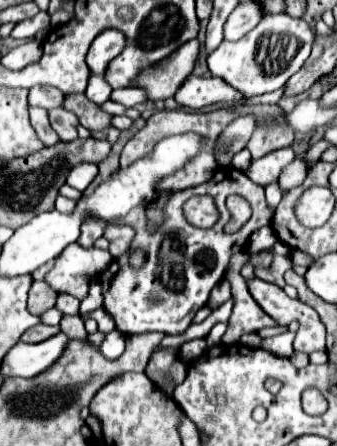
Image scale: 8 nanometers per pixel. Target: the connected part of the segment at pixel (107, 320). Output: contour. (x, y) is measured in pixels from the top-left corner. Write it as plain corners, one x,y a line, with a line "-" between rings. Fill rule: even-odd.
103,307
91,312
91,314
87,314
85,316
81,316
82,320
85,321
87,318
93,318
97,321
98,330
107,333
116,328
115,322
112,316
104,310

